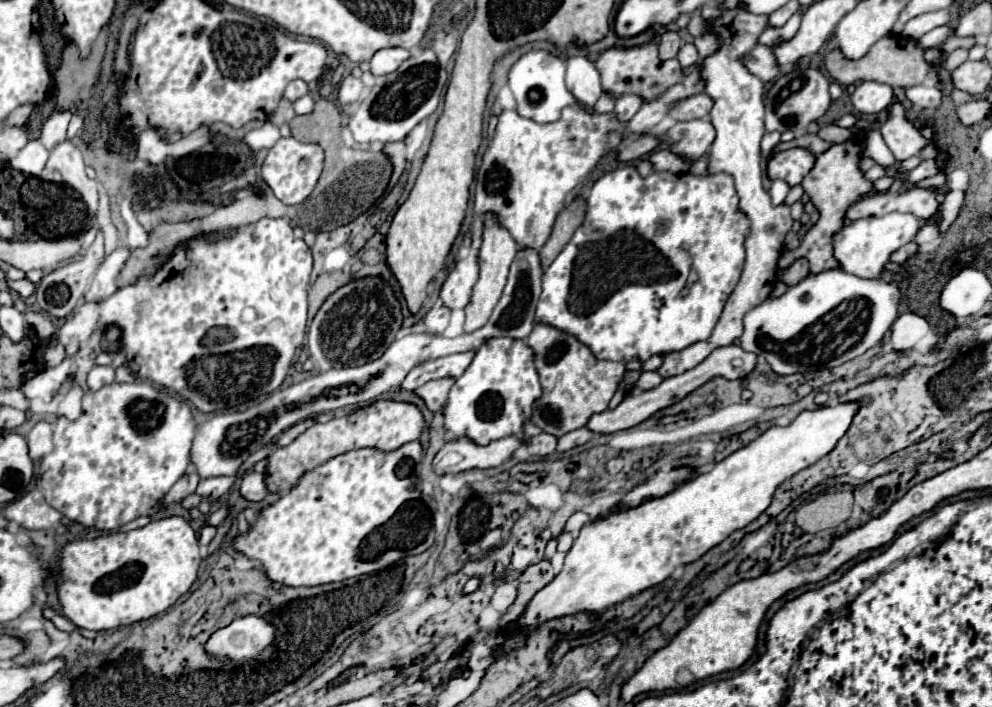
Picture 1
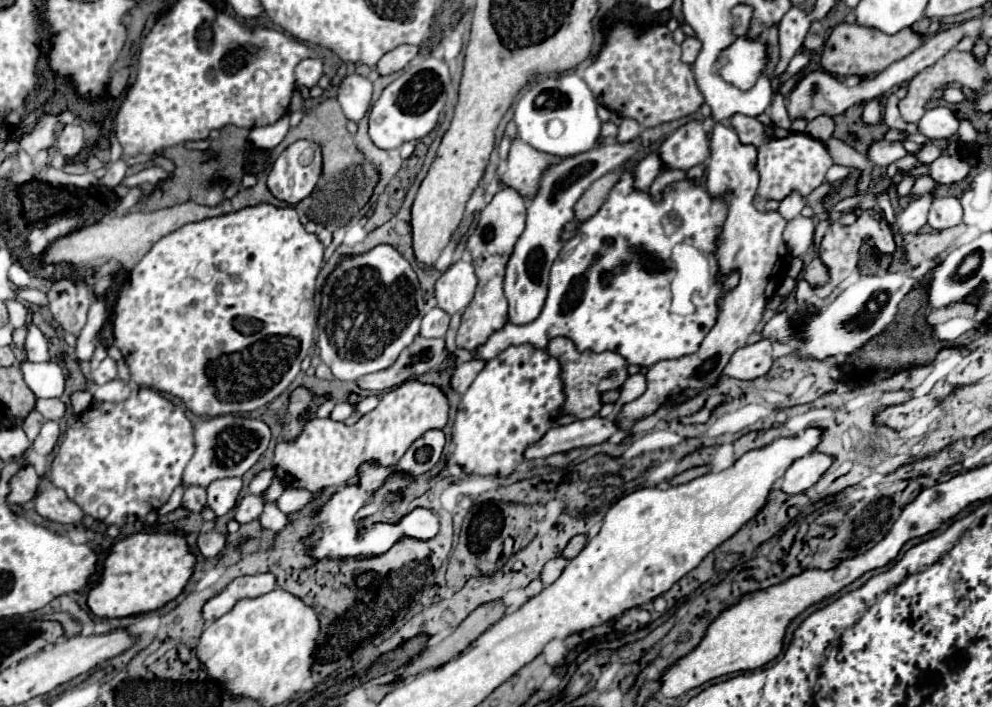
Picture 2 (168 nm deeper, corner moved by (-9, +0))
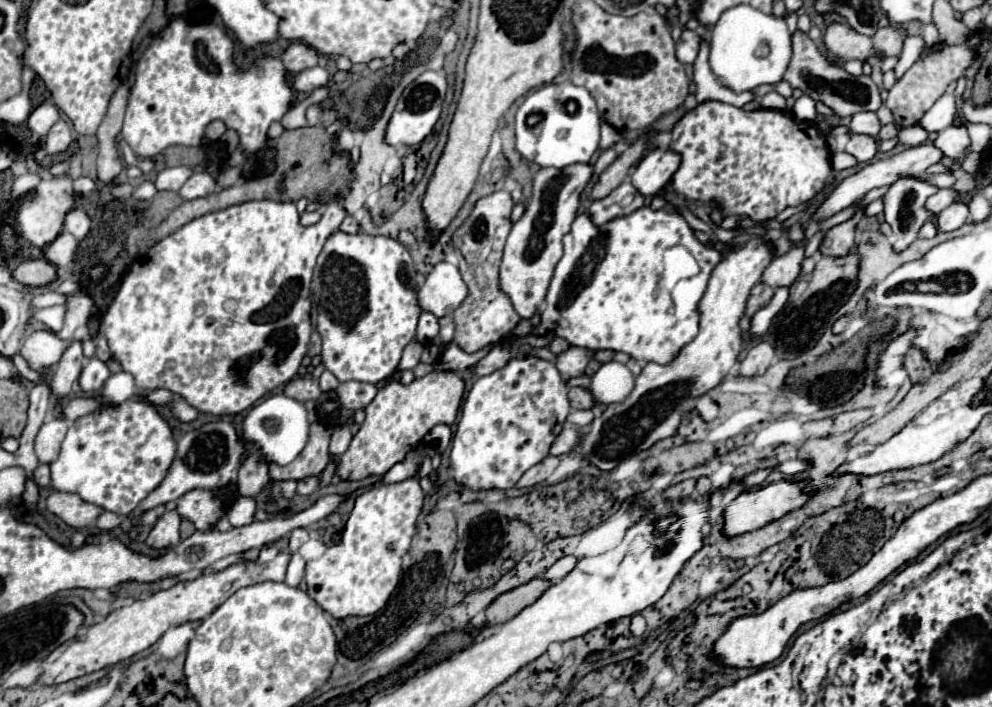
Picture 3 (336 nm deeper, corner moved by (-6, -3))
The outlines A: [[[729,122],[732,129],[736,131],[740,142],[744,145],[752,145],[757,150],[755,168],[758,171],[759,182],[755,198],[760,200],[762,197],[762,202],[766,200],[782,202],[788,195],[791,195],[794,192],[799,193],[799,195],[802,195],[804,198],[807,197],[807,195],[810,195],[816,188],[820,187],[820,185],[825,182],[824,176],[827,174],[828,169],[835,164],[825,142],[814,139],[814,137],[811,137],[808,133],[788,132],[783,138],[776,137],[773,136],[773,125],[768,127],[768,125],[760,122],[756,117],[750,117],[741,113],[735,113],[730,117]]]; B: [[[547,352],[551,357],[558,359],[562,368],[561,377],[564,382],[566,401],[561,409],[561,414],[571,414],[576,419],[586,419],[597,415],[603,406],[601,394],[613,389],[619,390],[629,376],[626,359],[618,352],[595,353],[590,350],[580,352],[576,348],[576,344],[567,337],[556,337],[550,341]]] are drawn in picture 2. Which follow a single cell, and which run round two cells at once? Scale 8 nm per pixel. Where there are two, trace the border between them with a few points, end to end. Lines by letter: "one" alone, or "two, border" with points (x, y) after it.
A: one
B: one

